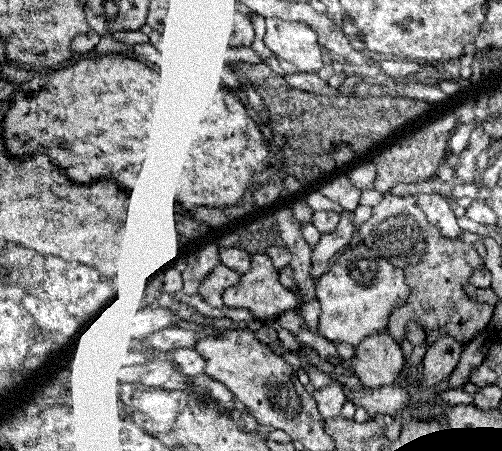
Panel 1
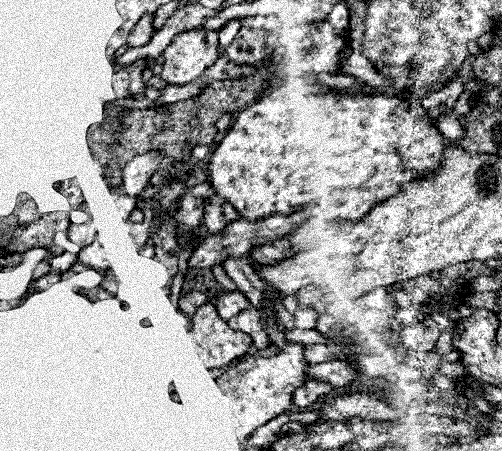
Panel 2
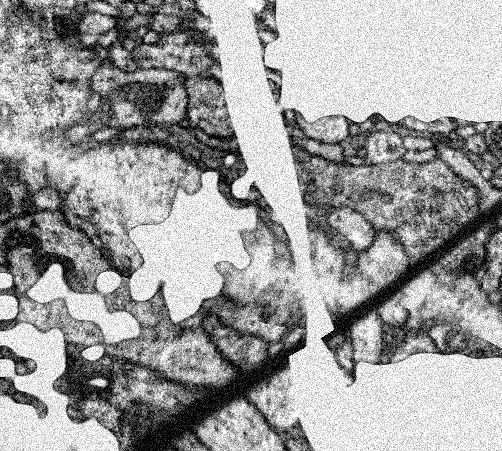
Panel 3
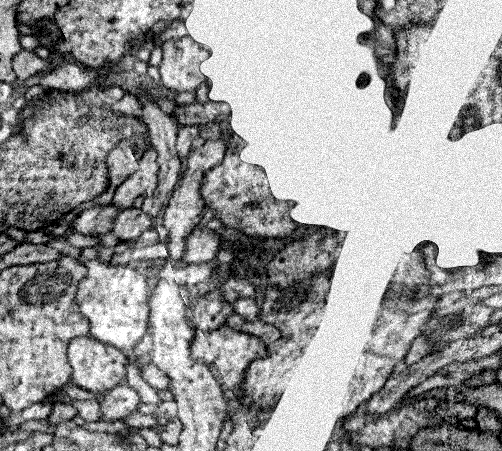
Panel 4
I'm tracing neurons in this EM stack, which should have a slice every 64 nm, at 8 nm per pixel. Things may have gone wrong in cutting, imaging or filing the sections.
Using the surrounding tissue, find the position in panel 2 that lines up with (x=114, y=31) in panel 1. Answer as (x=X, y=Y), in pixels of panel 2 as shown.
(x=314, y=68)

